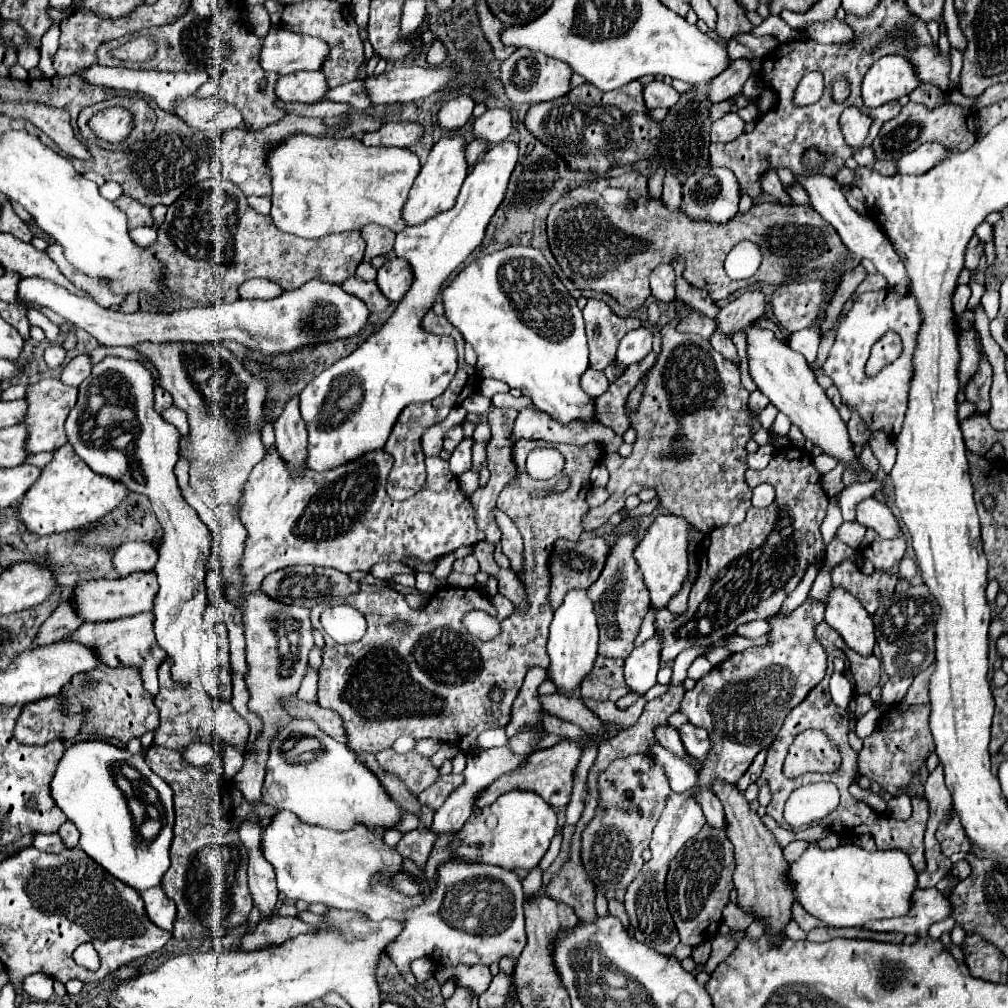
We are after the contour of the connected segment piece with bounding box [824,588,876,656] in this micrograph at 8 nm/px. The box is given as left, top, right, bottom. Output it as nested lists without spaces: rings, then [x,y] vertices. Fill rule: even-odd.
[[[842,588],[830,590],[830,602],[826,606],[828,626],[832,626],[842,640],[860,656],[872,656],[874,648],[874,624],[866,610],[858,606],[856,598]]]

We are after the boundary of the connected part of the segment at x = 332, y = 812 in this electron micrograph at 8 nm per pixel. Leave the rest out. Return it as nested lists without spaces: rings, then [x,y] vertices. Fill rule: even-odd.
[[[292,718],[270,742],[270,756],[266,764],[266,780],[262,788],[262,798],[268,806],[278,810],[290,810],[294,812],[302,822],[324,826],[330,830],[346,832],[354,828],[356,824],[372,828],[390,830],[402,820],[402,808],[396,800],[390,798],[386,788],[380,784],[376,774],[354,754],[350,748],[328,734],[324,734],[314,720],[306,718]],[[296,722],[302,722],[302,726]],[[302,734],[314,736],[320,740],[324,750],[318,752],[318,756],[310,764],[300,764],[300,760],[292,754],[286,754],[288,744],[292,740],[302,738]]]

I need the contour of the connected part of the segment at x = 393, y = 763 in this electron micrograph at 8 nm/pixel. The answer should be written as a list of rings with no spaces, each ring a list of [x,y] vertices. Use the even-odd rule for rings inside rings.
[[[386,748],[376,754],[376,760],[384,770],[396,774],[414,794],[420,794],[422,790],[432,786],[440,776],[440,772],[432,766],[430,758],[414,750],[398,754],[392,748]]]

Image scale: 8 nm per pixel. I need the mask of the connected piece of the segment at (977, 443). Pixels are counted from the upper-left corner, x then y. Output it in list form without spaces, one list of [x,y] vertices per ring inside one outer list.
[[[970,416],[960,424],[960,428],[962,428],[966,450],[980,456],[986,454],[996,442],[1002,442],[1006,438],[1006,434],[992,430],[986,416]]]

